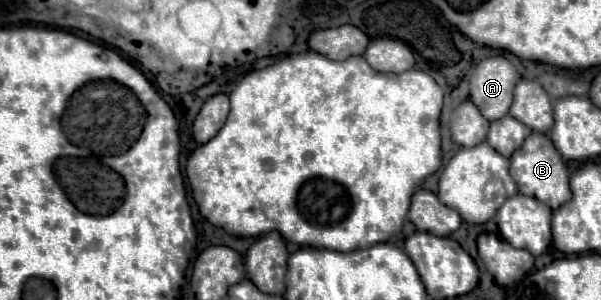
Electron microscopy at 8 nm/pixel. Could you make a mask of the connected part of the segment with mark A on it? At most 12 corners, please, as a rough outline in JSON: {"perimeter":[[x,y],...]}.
{"perimeter":[[485,58],[469,82],[487,120],[509,112],[519,72],[507,58]]}

